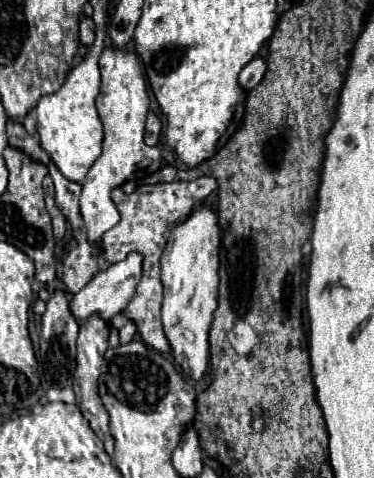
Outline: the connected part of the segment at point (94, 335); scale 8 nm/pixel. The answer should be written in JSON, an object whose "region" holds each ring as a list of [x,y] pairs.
{"region":[[[98,313],[80,323],[78,355],[76,355],[76,373],[74,373],[74,393],[76,393],[76,403],[78,403],[80,411],[82,411],[82,415],[88,419],[90,427],[94,429],[94,433],[104,441],[106,453],[112,455],[114,453],[114,439],[112,439],[110,427],[108,427],[110,421],[108,421],[108,413],[102,407],[102,401],[100,401],[100,395],[98,393],[99,377],[102,373],[102,357],[104,357],[104,351],[108,349],[108,333],[110,333],[110,325]]]}

